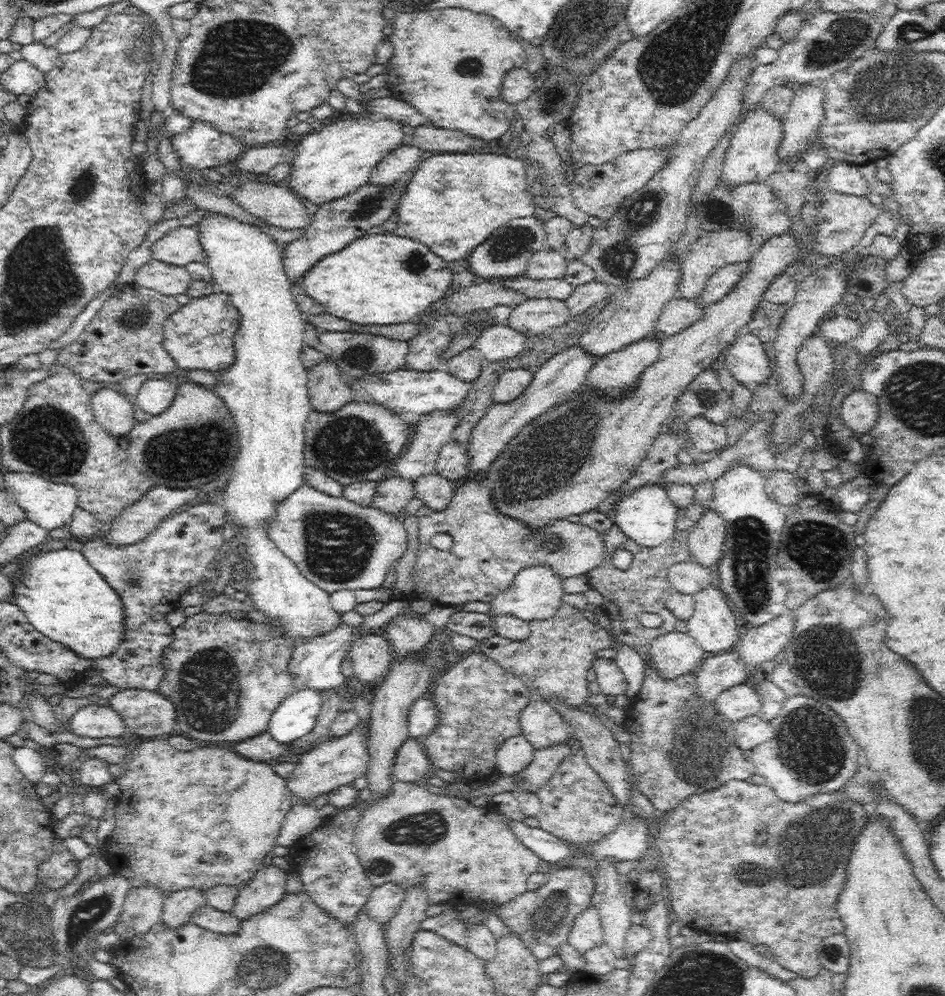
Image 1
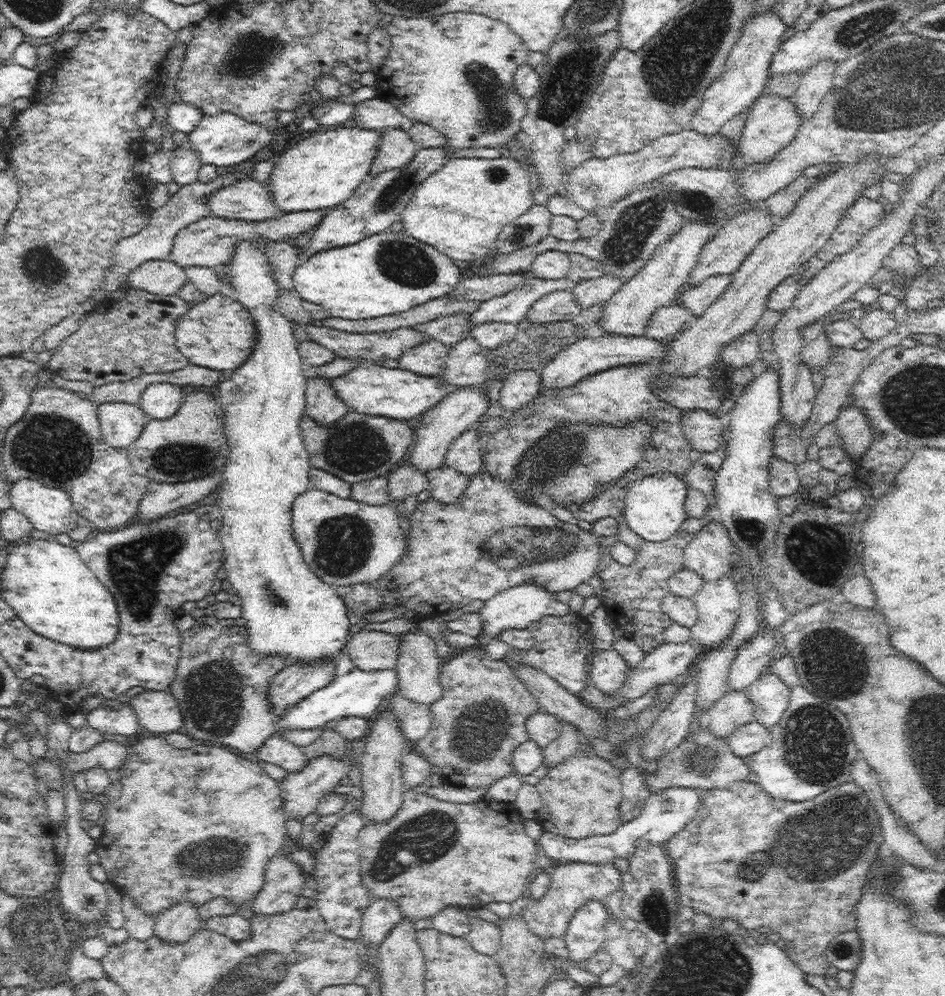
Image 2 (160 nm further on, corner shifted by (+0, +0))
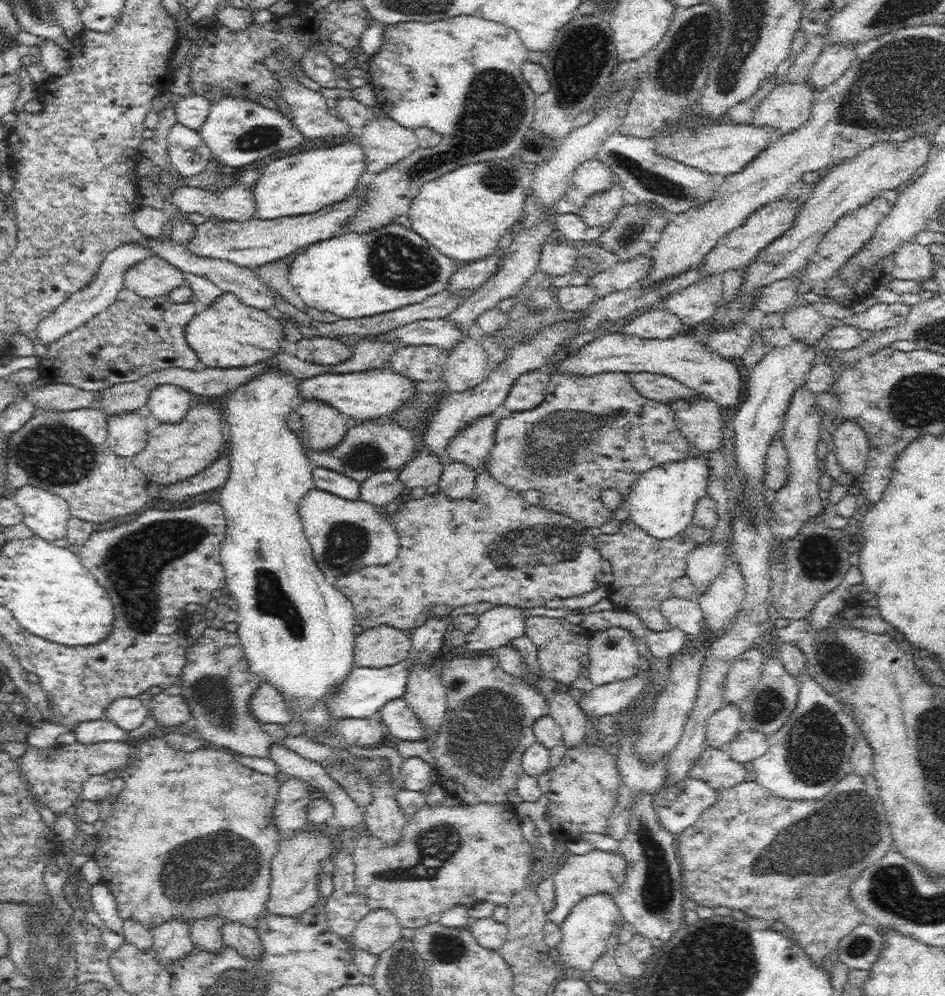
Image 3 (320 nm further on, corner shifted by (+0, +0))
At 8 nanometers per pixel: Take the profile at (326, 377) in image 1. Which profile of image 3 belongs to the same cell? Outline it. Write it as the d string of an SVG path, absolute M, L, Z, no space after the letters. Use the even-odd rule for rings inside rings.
M304 398L296 408L302 419L301 441L305 449L330 450L346 436L351 422L333 406L317 398Z

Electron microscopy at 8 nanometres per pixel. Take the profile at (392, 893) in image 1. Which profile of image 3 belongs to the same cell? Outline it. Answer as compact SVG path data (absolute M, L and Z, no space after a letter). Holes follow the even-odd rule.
M378 908L372 910L356 924L351 934L352 947L366 950L369 953L379 955L388 950L396 940L401 938L403 926L398 917L389 910Z

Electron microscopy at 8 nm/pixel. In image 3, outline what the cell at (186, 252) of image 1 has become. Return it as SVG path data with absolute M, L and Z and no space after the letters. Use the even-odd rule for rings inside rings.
M361 184L346 200L331 204L330 207L320 208L318 212L310 212L310 214L270 220L262 220L254 216L244 221L220 221L220 219L210 218L196 225L194 237L186 242L185 246L196 256L219 258L255 269L274 260L281 260L288 254L298 252L311 244L343 233L342 228L350 222L352 214L356 214L364 196L366 193Z

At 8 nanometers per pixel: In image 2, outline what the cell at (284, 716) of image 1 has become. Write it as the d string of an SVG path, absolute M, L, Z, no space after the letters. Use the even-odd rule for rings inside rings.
M346 649L336 659L334 678L320 690L298 702L294 708L288 708L282 712L282 716L276 719L275 732L285 728L297 728L302 730L311 728L324 728L346 716L360 716L368 719L376 712L376 708L382 704L384 698L394 695L399 690L398 673L396 669L363 671L355 667L351 662Z

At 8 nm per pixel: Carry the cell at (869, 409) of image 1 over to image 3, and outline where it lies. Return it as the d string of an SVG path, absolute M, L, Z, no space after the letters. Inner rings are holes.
M844 420L836 424L831 437L838 466L855 477L864 474L869 455L869 440L857 422Z

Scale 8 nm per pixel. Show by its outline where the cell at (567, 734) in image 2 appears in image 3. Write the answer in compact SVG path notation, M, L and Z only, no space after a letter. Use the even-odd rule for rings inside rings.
M566 687L554 691L547 699L549 715L561 726L562 744L569 747L583 745L587 733L588 716L568 693Z

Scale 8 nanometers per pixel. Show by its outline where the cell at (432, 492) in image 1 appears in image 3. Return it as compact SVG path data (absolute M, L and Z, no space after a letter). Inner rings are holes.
M452 461L442 468L438 488L452 500L467 497L473 491L476 476L481 471L462 462Z

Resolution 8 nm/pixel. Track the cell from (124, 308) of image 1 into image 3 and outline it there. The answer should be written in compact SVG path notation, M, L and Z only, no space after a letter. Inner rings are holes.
M124 287L117 299L86 324L48 345L37 370L46 382L71 384L100 392L109 386L134 382L144 375L172 367L200 367L196 351L186 341L186 326L200 309L196 301L173 304L167 296L144 298Z

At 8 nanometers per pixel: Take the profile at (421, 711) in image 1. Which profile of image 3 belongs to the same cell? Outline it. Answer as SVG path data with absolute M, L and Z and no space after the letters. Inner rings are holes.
M404 697L389 700L378 712L386 725L390 741L420 741L426 733L423 724L408 706Z

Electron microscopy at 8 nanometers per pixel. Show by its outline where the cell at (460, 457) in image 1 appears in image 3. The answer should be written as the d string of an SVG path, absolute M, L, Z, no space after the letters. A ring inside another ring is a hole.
M488 415L481 416L466 428L462 428L446 448L451 460L462 462L473 469L483 470L490 462L497 424L498 419Z

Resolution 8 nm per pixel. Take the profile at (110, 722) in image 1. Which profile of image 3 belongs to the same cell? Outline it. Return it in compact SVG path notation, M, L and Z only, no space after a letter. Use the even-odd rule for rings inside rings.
M124 697L108 704L103 718L114 721L122 730L130 732L142 726L147 716L148 706L144 705L144 702L136 697Z

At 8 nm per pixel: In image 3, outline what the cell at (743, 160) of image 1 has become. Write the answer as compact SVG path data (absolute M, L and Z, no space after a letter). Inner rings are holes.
M808 80L800 82L800 84L788 82L776 85L774 90L768 93L768 97L761 101L761 104L753 112L753 120L750 122L752 125L770 126L774 128L775 137L778 137L801 127L811 118L811 111L817 91L814 92L812 86L808 84Z

